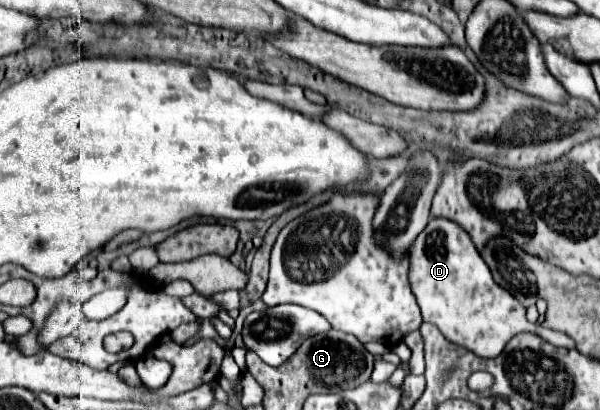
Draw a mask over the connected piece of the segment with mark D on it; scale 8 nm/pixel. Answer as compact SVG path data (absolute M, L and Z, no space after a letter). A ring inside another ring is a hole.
M431 219L429 221L429 225L413 241L411 267L413 267L411 275L409 275L411 289L413 289L413 295L417 297L423 321L437 325L439 331L449 341L453 341L461 347L467 347L469 351L475 351L479 357L497 357L503 351L503 347L507 345L507 341L522 331L537 333L539 337L543 337L555 347L566 349L576 347L575 342L566 334L541 327L538 323L529 323L525 319L525 307L521 307L521 303L517 303L517 299L513 299L513 295L509 295L509 291L505 291L503 287L499 287L493 281L491 271L489 271L487 263L481 259L479 251L473 247L469 233L465 233L465 229L457 227L457 223L453 223L453 221L447 221L447 219Z

